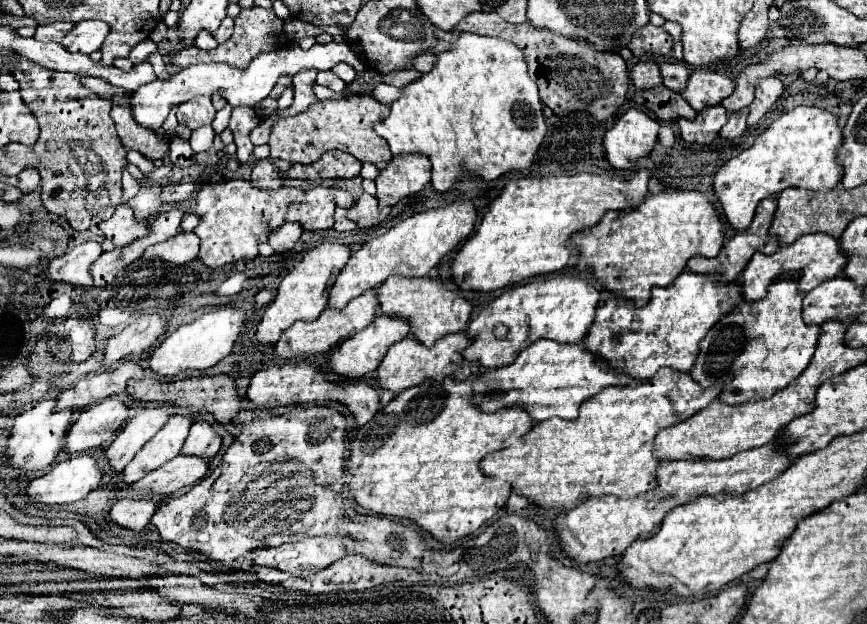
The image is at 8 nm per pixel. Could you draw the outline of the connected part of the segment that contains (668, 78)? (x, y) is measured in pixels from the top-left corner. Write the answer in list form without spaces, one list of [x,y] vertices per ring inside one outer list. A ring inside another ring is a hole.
[[[661,61],[659,63],[659,71],[663,77],[663,85],[673,89],[673,91],[681,91],[681,85],[685,85],[691,69],[685,67],[685,63],[679,61]]]

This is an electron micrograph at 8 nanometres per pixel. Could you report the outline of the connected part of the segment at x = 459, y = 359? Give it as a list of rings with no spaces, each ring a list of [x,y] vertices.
[[[453,333],[443,339],[439,339],[433,347],[425,347],[421,341],[417,341],[413,335],[397,341],[377,367],[377,379],[381,381],[381,387],[389,389],[391,393],[401,393],[407,387],[419,385],[425,379],[443,379],[443,377],[453,377],[453,379],[463,379],[473,373],[471,363],[461,355],[461,351],[471,343],[467,333]]]

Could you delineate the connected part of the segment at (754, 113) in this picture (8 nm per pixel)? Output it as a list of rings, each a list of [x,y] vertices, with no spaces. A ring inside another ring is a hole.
[[[763,77],[757,81],[757,91],[755,91],[755,99],[749,105],[749,117],[747,117],[747,125],[755,125],[771,107],[773,103],[779,99],[779,95],[783,93],[783,83],[777,77]]]

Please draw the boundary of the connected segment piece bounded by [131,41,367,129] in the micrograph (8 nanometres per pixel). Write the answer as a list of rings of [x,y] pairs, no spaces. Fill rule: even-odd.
[[[315,43],[309,51],[303,51],[299,45],[289,45],[283,49],[275,49],[275,51],[261,51],[257,57],[251,59],[249,67],[245,69],[237,69],[233,65],[227,63],[201,63],[201,65],[193,65],[187,67],[183,71],[179,71],[177,75],[173,75],[167,81],[153,81],[141,89],[137,89],[131,95],[131,109],[133,109],[133,117],[139,125],[149,127],[149,129],[159,129],[163,125],[163,121],[169,115],[169,109],[177,103],[185,103],[189,99],[193,99],[195,95],[213,95],[219,93],[221,97],[227,99],[229,105],[233,107],[255,107],[257,103],[261,103],[265,97],[269,97],[271,89],[275,87],[275,83],[281,77],[295,77],[299,71],[303,69],[319,69],[319,71],[327,71],[333,65],[337,65],[339,61],[349,63],[357,73],[365,71],[365,59],[361,57],[359,49],[353,43],[327,43],[327,45],[319,45]]]

